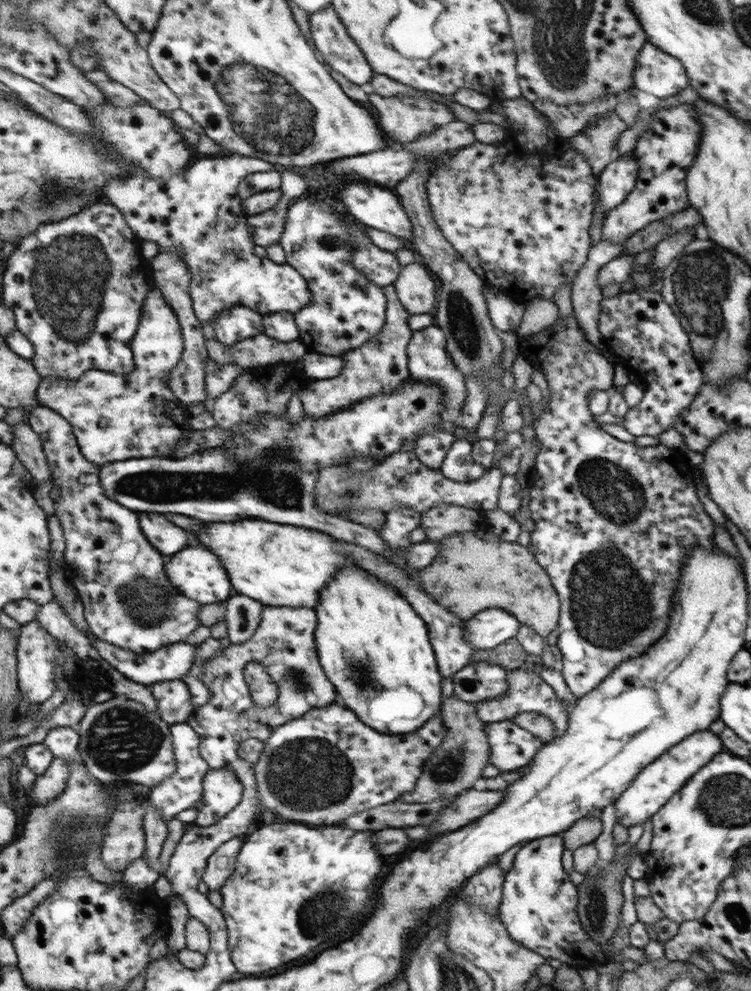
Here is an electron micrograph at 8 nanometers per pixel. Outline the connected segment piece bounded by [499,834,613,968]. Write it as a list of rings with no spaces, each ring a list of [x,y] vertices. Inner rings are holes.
[[[559,834],[530,841],[516,854],[510,871],[506,873],[504,896],[499,906],[502,923],[509,928],[509,935],[516,942],[546,958],[555,958],[575,968],[604,965],[610,961],[611,950],[613,950],[612,938],[599,945],[591,939],[585,927],[580,924],[576,914],[576,902],[580,902],[580,894],[576,894],[576,886],[568,880],[564,872],[565,868],[562,868],[562,852],[564,852],[564,844]]]

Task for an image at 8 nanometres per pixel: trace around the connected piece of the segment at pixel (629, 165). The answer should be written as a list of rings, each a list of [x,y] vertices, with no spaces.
[[[628,154],[610,161],[600,173],[600,204],[605,207],[604,217],[608,211],[622,204],[635,188],[639,177],[638,166],[634,154]]]

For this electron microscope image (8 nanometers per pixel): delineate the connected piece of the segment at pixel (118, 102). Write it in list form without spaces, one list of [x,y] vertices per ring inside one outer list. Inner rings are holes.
[[[98,69],[96,71],[87,71],[87,77],[97,84],[109,96],[110,102],[116,106],[131,107],[138,103],[148,103],[135,90],[129,86],[114,80],[107,72]]]

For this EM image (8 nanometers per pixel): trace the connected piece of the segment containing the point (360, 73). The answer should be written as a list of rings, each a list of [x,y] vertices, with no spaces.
[[[334,4],[311,16],[316,48],[325,62],[364,88],[372,79],[372,68],[360,52],[356,39],[342,22]]]

